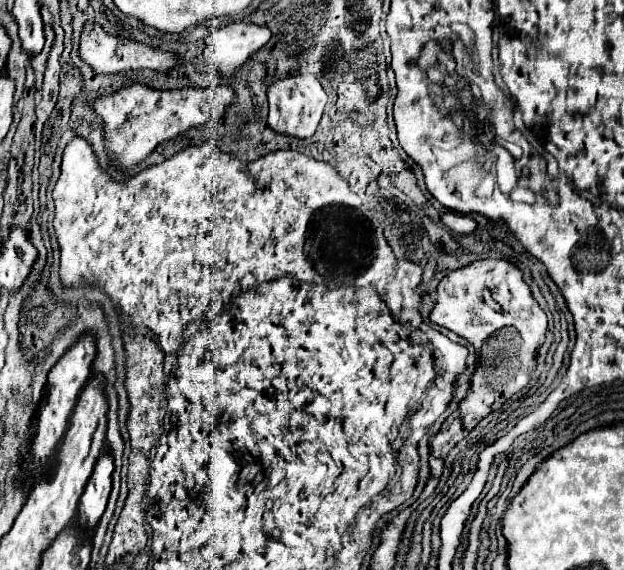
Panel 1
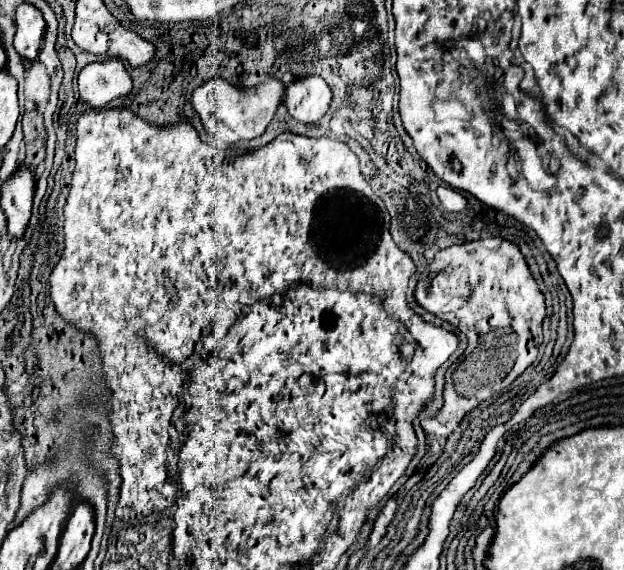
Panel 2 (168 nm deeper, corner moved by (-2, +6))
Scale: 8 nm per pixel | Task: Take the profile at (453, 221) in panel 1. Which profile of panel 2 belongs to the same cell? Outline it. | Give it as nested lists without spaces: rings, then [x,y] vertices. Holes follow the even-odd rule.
[[[440,185],[440,187],[438,187],[438,197],[440,197],[440,203],[442,203],[448,211],[452,211],[452,213],[462,213],[462,211],[466,211],[466,207],[468,207],[468,201],[466,201],[456,189],[452,189],[452,187]]]

